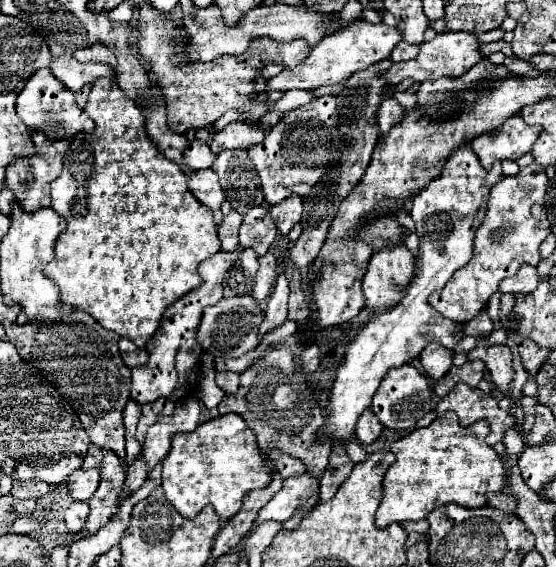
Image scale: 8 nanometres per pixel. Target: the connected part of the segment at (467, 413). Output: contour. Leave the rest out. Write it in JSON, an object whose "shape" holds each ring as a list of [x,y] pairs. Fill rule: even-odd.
{"shape":[[[459,382],[437,406],[437,414],[443,414],[447,410],[453,410],[459,416],[459,422],[463,426],[475,424],[477,420],[485,420],[489,424],[487,444],[493,446],[495,442],[501,442],[503,432],[515,424],[515,418],[509,412],[503,412],[497,406],[497,400],[479,388],[469,388],[467,384]]]}

